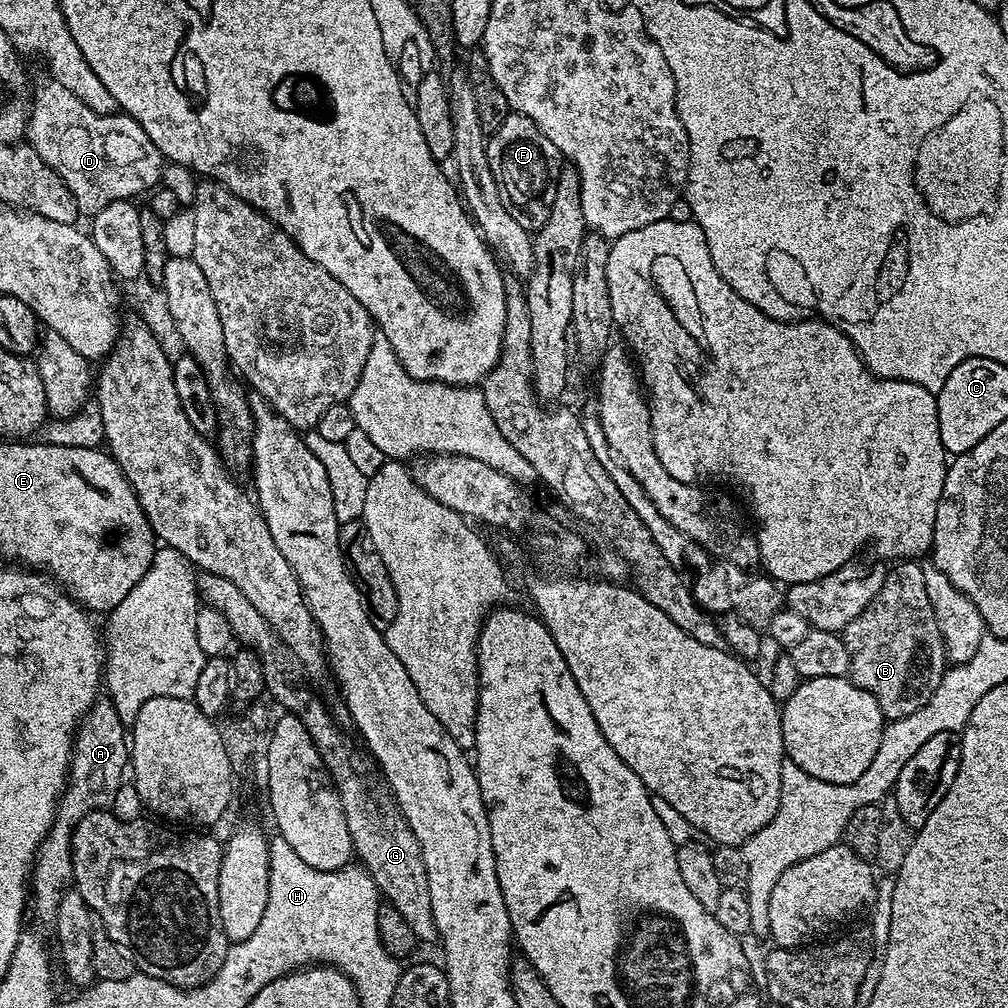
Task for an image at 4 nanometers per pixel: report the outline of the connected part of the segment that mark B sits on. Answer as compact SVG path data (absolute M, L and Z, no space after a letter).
M900 562L889 567L882 590L854 622L845 626L842 639L850 654L848 676L878 702L885 721L905 718L921 709L942 682L944 639L934 618L934 606L926 598L926 578L919 563Z

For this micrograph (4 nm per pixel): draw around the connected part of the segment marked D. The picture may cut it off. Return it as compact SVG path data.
M49 79L47 83L37 92L35 89L34 111L28 117L26 132L38 155L48 161L50 170L54 170L70 190L81 217L97 216L103 208L110 206L110 202L132 200L139 192L147 193L161 183L166 167L164 155L158 146L154 146L154 142L150 142L150 134L142 130L133 116L103 116L74 98L74 94L70 94L70 90L66 90L57 80Z

